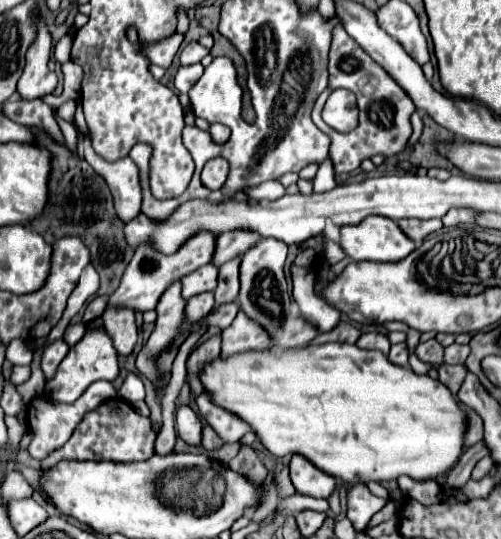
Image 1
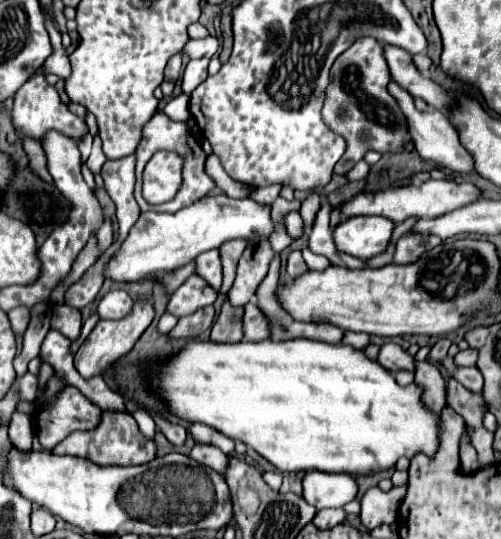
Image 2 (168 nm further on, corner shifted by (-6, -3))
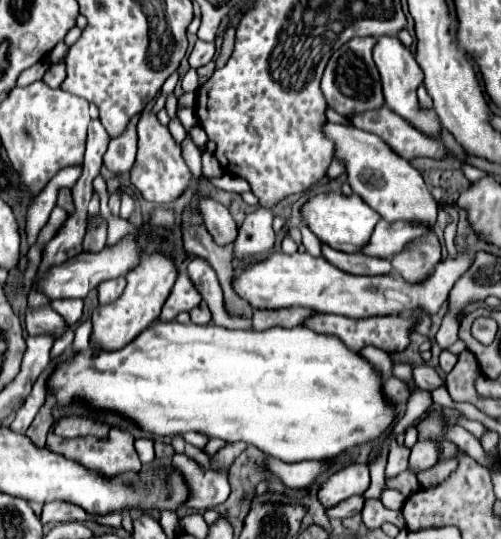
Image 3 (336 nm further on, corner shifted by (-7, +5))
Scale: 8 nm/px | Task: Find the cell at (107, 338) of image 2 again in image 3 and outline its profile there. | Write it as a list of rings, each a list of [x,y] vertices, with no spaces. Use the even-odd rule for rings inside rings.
[[[154,250],[154,252],[146,252],[146,258],[142,258],[142,266],[136,266],[134,270],[130,270],[130,274],[126,274],[126,288],[122,292],[122,298],[106,304],[106,306],[98,306],[92,314],[92,324],[94,324],[94,332],[92,332],[92,344],[94,348],[102,348],[102,350],[118,350],[124,348],[128,342],[132,342],[150,322],[154,322],[160,314],[162,304],[166,302],[174,282],[178,276],[178,268],[172,260],[172,256]]]

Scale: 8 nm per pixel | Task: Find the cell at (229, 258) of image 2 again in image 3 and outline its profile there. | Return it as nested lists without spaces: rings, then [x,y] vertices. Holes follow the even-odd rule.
[[[202,196],[198,198],[198,204],[202,206],[202,220],[208,228],[208,232],[214,236],[214,240],[224,246],[236,240],[238,228],[228,212],[228,208],[224,208],[220,202],[216,202],[210,196]]]

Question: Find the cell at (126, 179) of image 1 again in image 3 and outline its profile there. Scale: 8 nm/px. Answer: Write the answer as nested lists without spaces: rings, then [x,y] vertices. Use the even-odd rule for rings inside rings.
[[[134,116],[130,120],[130,126],[126,126],[126,130],[118,138],[110,138],[108,150],[104,154],[104,166],[116,176],[130,172],[130,168],[134,164],[134,158],[136,158],[136,120],[138,118],[140,116]]]

